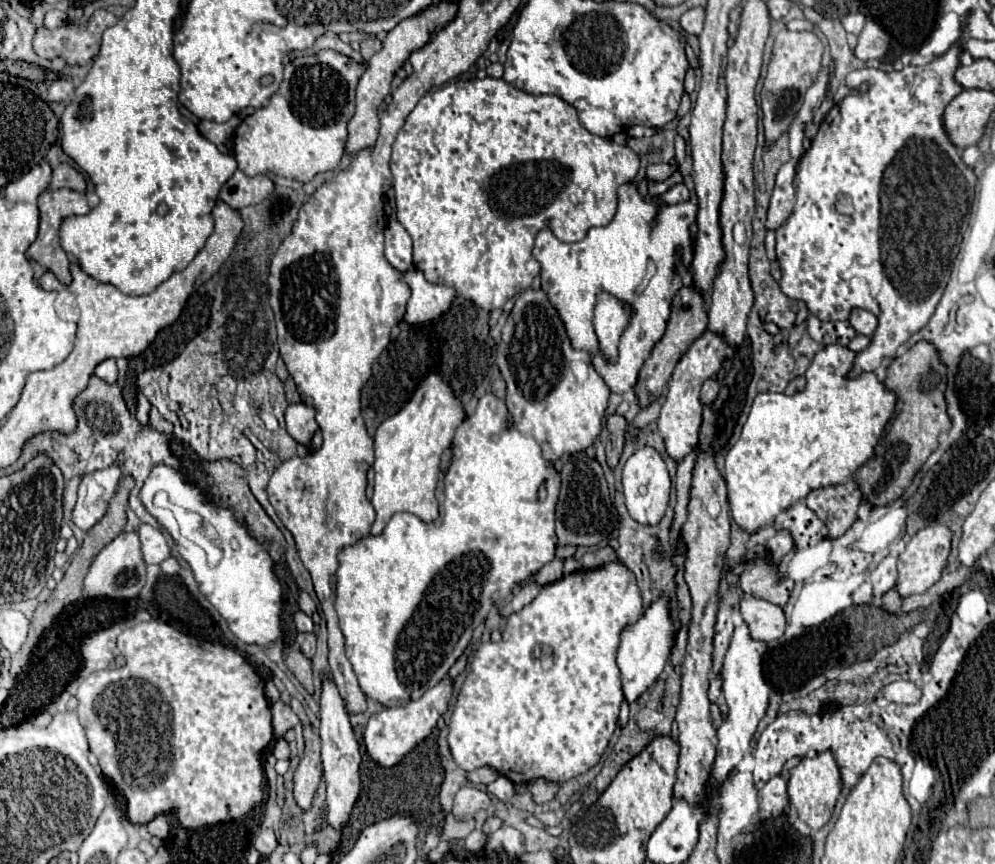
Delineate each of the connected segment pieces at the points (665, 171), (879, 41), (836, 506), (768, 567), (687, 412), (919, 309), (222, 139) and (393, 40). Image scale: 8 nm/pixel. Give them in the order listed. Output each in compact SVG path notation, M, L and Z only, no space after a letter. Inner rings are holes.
M676 162L650 164L650 166L646 168L646 178L648 178L648 180L654 180L654 182L664 182L664 180L668 180L676 170L678 170L678 164L676 164Z
M868 20L864 30L858 36L858 46L854 48L854 54L860 60L882 58L888 50L888 44L890 44L890 36L886 34L886 30L882 30L882 26L878 26L878 22Z
M850 478L846 484L812 490L806 498L806 504L826 524L828 536L836 538L836 536L842 536L858 518L856 514L862 500L864 496L858 482Z
M764 558L746 564L740 574L740 588L744 594L764 598L784 608L794 590L794 580L786 578L776 582L776 564L770 558Z
M706 330L694 340L694 344L688 348L688 352L676 364L672 380L668 382L666 402L664 402L660 418L658 418L658 432L664 438L668 456L672 456L674 460L680 462L698 444L698 434L700 434L700 426L702 426L702 410L704 410L704 406L698 398L700 388L702 388L704 380L714 378L718 374L718 370L722 368L722 362L730 360L732 356L734 356L734 350L730 350L730 346L726 346L726 338L722 338L722 334L710 334L710 330Z
M958 40L958 42L956 42L956 44L954 44L954 46L952 46L952 48L950 48L950 50L948 50L948 52L946 52L946 54L942 54L942 56L940 56L940 58L936 58L936 60L932 60L932 62L930 62L930 64L926 64L926 66L906 66L906 68L904 68L904 70L900 70L900 72L896 72L896 70L894 70L894 72L882 72L882 70L876 70L876 68L860 68L860 70L852 70L852 72L850 72L850 74L848 74L848 76L846 76L846 86L848 86L848 88L858 88L858 86L860 86L860 84L868 84L868 90L866 90L866 92L858 92L858 94L848 94L848 96L846 96L846 98L844 98L844 100L842 100L842 102L838 102L838 104L834 104L834 106L832 106L832 110L830 110L830 112L828 112L828 114L826 114L826 116L824 116L824 120L822 120L822 124L820 124L820 128L818 128L818 134L816 134L816 138L814 138L814 140L812 140L812 144L810 144L810 148L808 148L808 150L806 150L806 152L804 152L804 154L802 154L802 158L800 158L800 160L798 160L798 172L796 172L796 176L794 176L794 188L796 188L796 206L794 206L794 210L792 210L792 214L790 214L790 216L788 216L788 220L786 220L786 222L784 222L784 226L780 226L780 228L778 228L778 230L776 230L776 256L778 256L778 262L780 262L780 270L782 270L782 280L780 280L780 288L782 288L782 292L784 292L784 294L786 294L786 296L788 296L788 298L792 298L792 300L800 300L800 302L804 302L804 304L806 304L806 306L808 306L808 310L810 310L810 314L814 314L814 316L816 316L816 318L820 318L820 320L822 320L822 322L826 322L826 320L848 320L848 318L850 318L850 312L852 312L852 310L854 310L854 308L864 308L864 310L870 310L870 312L872 312L872 314L876 314L876 318L878 318L878 330L876 330L876 332L874 332L874 348L872 348L872 354L870 354L870 358L858 358L858 362L856 362L856 364L854 364L854 370L852 370L852 372L850 372L850 376L854 376L854 374L860 374L860 372L866 372L866 370L876 370L876 368L878 368L878 366L880 366L880 362L882 362L882 356L894 356L894 354L896 354L896 350L898 350L898 346L900 346L900 344L904 344L904 342L906 342L906 340L908 340L908 338L910 338L910 336L912 336L912 334L914 334L914 332L918 332L918 330L920 330L920 328L922 328L922 326L926 326L926 322L928 322L928 320L930 320L930 316L932 316L932 312L934 312L934 310L936 310L936 304L938 304L938 300L940 300L940 296L942 296L942 292L944 292L944 288L946 288L946 284L948 284L948 280L950 280L950 268L952 268L952 262L954 262L954 258L956 258L956 254L958 254L958 246L960 246L960 238L962 238L962 230L964 230L964 228L966 228L966 226L968 226L968 224L966 224L966 214L968 214L968 210L970 210L970 202L972 202L972 198L974 198L974 188L976 188L976 182L978 182L978 178L976 178L976 174L974 174L974 170L972 170L972 168L970 168L970 166L968 166L968 164L966 164L966 162L964 162L964 160L962 160L962 156L960 156L960 152L958 152L958 148L956 148L956 146L954 146L954 144L952 144L952 142L950 142L950 138L948 138L948 132L946 132L946 126L944 126L944 122L942 122L942 114L944 114L944 108L946 108L946 106L948 106L948 104L950 104L950 102L952 102L952 98L954 98L954 96L958 96L958 94L960 94L960 92L962 92L962 86L960 86L960 84L958 84L958 82L956 82L956 80L954 80L954 72L956 72L956 70L958 70L958 66L960 66L960 54L962 54L962 42L960 42L960 40ZM846 196L850 196L850 198L852 198L852 212L838 212L838 210L840 210L840 208L844 208L844 206L840 206L840 204L842 204L842 202L844 202L844 198L846 198ZM856 264L858 264L858 266L860 266L860 268L862 268L862 274L860 274L860 276L850 276L850 280L842 280L842 276L840 276L840 274L842 274L842 272L844 272L844 270L848 270L848 268L852 268L852 270L854 270L854 268L856 268Z
M238 116L230 118L230 120L228 120L228 122L224 122L224 124L202 120L202 122L198 124L198 130L200 130L200 134L202 134L204 138L208 138L210 142L214 142L222 154L226 154L226 152L228 152L226 142L234 136L234 132L236 132L236 126L238 126L238 124L240 124L240 118L238 118Z
M440 2L438 6L432 6L418 16L402 20L394 30L388 32L386 40L382 42L382 50L372 56L372 60L368 62L368 70L360 78L358 92L356 92L356 114L348 122L348 140L344 148L346 154L358 154L360 150L368 150L370 146L374 146L378 136L378 106L384 102L384 96L390 92L394 72L404 64L404 60L408 60L410 52L420 50L428 42L432 30L444 28L454 18L456 10L458 10L456 4Z

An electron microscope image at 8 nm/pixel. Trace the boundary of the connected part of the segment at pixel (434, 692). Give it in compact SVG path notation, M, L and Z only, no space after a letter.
M444 678L442 682L438 682L438 686L432 686L430 690L426 690L426 694L422 694L418 700L410 700L406 706L388 708L378 714L372 714L364 730L364 744L368 754L380 766L386 766L386 768L398 764L406 752L410 752L418 742L422 742L436 728L438 718L448 710L452 692L454 692L454 680Z

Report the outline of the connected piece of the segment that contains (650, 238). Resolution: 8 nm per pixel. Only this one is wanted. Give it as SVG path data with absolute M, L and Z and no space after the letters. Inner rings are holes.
M624 184L624 186L620 186L618 188L618 210L616 210L616 216L614 216L614 220L608 224L608 226L602 226L602 228L590 228L588 230L588 234L586 234L586 238L584 240L580 240L580 242L574 242L574 244L564 244L564 242L560 242L550 230L542 230L538 236L536 236L536 244L534 244L534 258L542 264L542 290L548 294L548 298L550 298L550 302L558 308L558 314L560 314L560 318L564 320L564 326L566 326L566 332L568 332L568 336L570 336L570 340L572 340L572 346L574 348L580 348L580 350L588 350L590 354L592 354L592 364L594 364L594 368L596 368L596 372L606 380L606 384L608 384L608 388L612 390L612 392L616 392L616 394L626 394L628 390L632 390L634 386L636 386L636 382L638 382L638 372L640 372L640 368L642 368L642 364L644 364L644 360L648 358L648 354L650 354L650 350L652 350L652 346L662 338L662 334L664 334L664 328L666 328L666 320L668 320L668 316L670 316L670 302L672 302L672 298L674 298L674 294L682 288L682 276L686 274L686 270L688 270L688 266L692 264L692 246L690 246L690 226L696 222L696 212L698 212L698 206L696 204L692 204L692 202L680 202L680 204L674 204L674 206L666 206L666 204L662 204L662 206L654 206L650 200L644 200L640 194L638 194L638 190L636 190L636 184ZM650 281L650 284L642 290L642 294L640 296L634 296L634 292L636 292L636 288L640 286L640 282L642 282L646 286ZM601 291L610 292L610 294L614 294L616 298L620 298L620 300L626 300L626 298L630 298L630 296L634 296L634 298L630 298L630 300L626 300L626 304L630 304L632 308L634 308L634 316L632 316L632 320L630 320L630 324L628 324L628 328L626 328L626 332L622 334L622 338L620 338L620 358L618 358L618 362L616 364L608 364L608 362L604 362L604 358L600 356L600 352L598 352L598 340L596 340L596 334L594 334L594 326L592 326L592 314L594 314L594 304L596 304L597 295Z

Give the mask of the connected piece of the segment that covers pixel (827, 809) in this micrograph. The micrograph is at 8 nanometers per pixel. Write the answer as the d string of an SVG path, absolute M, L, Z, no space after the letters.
M826 750L816 754L814 758L802 758L802 762L796 768L792 768L790 780L788 780L788 796L798 810L798 818L806 822L810 828L818 830L830 820L836 800L840 796L840 786L842 786L842 776L840 776L840 768L836 764L834 752Z

